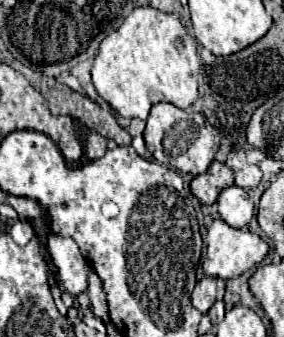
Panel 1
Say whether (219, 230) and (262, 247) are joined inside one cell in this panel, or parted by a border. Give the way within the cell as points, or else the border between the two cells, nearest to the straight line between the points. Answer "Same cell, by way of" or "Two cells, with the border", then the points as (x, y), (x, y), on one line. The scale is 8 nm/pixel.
Same cell, by way of (241, 244)

